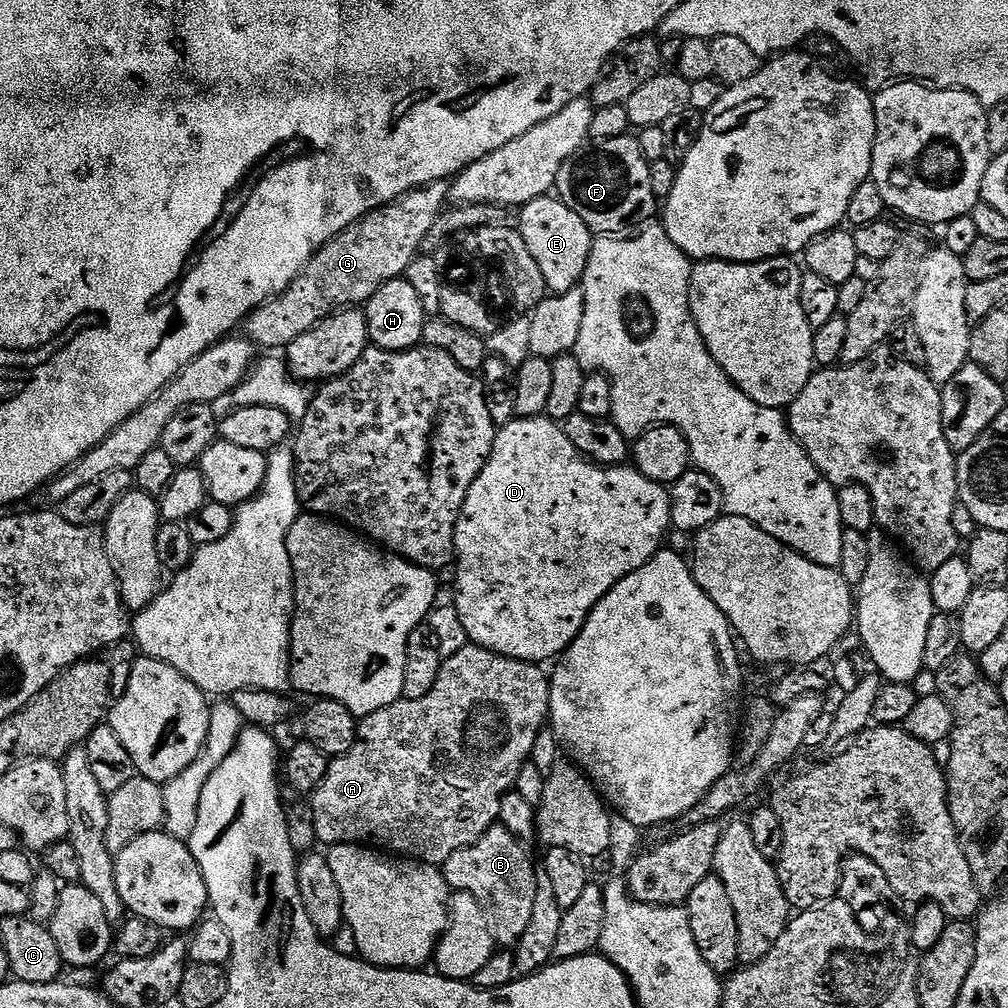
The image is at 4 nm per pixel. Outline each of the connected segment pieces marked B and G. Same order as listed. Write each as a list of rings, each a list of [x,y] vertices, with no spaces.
[[[493,826],[486,834],[482,834],[482,838],[478,838],[478,842],[450,854],[448,861],[442,865],[449,889],[468,892],[480,903],[488,919],[488,925],[492,927],[492,937],[500,946],[515,946],[522,938],[526,925],[530,923],[536,886],[534,883],[534,863],[532,864],[531,858],[528,857],[528,852],[529,849],[519,840],[515,840],[505,828]]]
[[[443,180],[415,188],[392,204],[369,212],[357,224],[351,224],[340,236],[334,237],[300,273],[298,279],[281,296],[255,308],[244,321],[242,332],[257,349],[287,349],[294,338],[306,334],[321,320],[349,306],[367,305],[368,299],[386,282],[401,279],[410,262],[421,255],[424,240],[430,237],[430,226],[449,203],[449,185]]]

